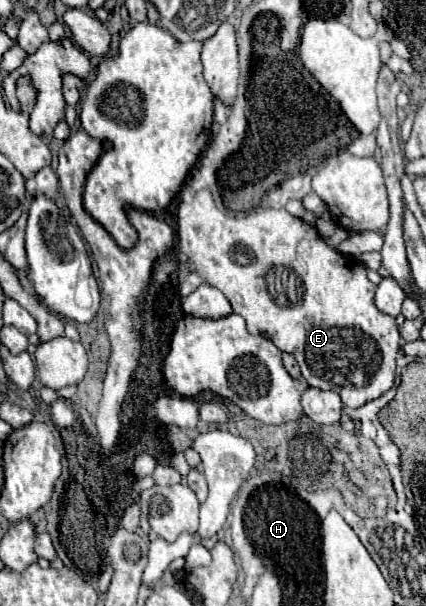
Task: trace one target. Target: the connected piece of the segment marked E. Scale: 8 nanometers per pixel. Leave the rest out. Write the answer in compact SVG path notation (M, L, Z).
M201 189L195 193L193 201L191 203L181 203L179 205L179 211L177 211L177 235L179 235L179 249L195 263L197 267L197 273L201 275L201 279L205 283L209 283L211 287L219 289L231 303L233 311L237 315L241 315L247 323L247 329L251 333L265 333L269 339L273 339L273 343L281 349L281 351L287 351L291 353L299 367L301 367L301 373L303 373L303 379L315 387L315 389L331 389L335 393L341 395L341 401L345 407L361 407L365 405L367 401L373 401L377 397L381 397L385 391L389 391L393 387L393 381L395 381L395 359L397 359L397 351L399 351L399 345L401 345L401 335L399 335L399 329L397 329L397 323L395 323L395 317L391 315L385 315L381 311L377 311L375 307L375 285L367 279L367 273L365 273L365 267L361 267L361 263L349 255L343 255L343 253L337 253L335 249L331 249L325 239L321 239L317 235L317 229L297 217L293 217L291 213L287 213L287 209L255 209L253 213L249 213L249 217L241 217L241 219L235 219L235 217L229 217L225 213L221 213L213 201L213 195L209 189Z

